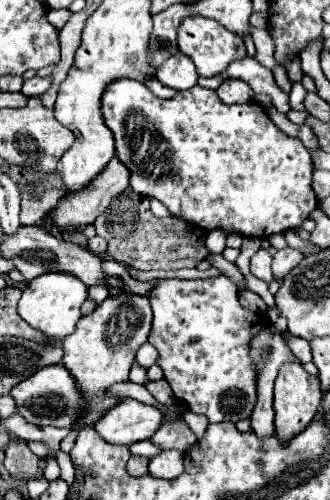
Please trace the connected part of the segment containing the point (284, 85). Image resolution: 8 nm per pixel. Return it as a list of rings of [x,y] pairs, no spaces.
[[[277,65],[275,68],[272,70],[274,79],[277,83],[277,85],[286,93],[290,93],[292,84],[290,80],[288,79],[288,75],[286,73],[286,70],[284,69],[283,66]]]

